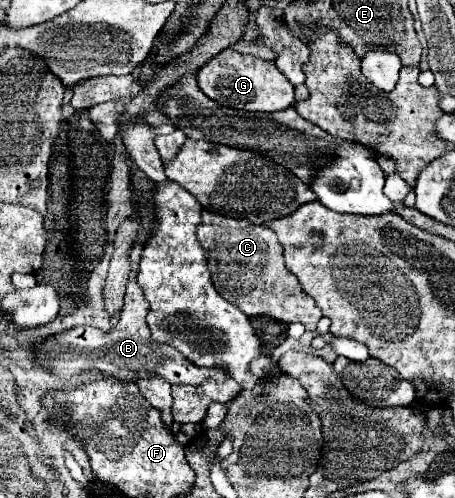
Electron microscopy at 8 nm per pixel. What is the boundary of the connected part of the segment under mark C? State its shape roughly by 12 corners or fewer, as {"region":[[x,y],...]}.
{"region":[[203,210],[215,290],[247,316],[323,314],[269,228]]}

